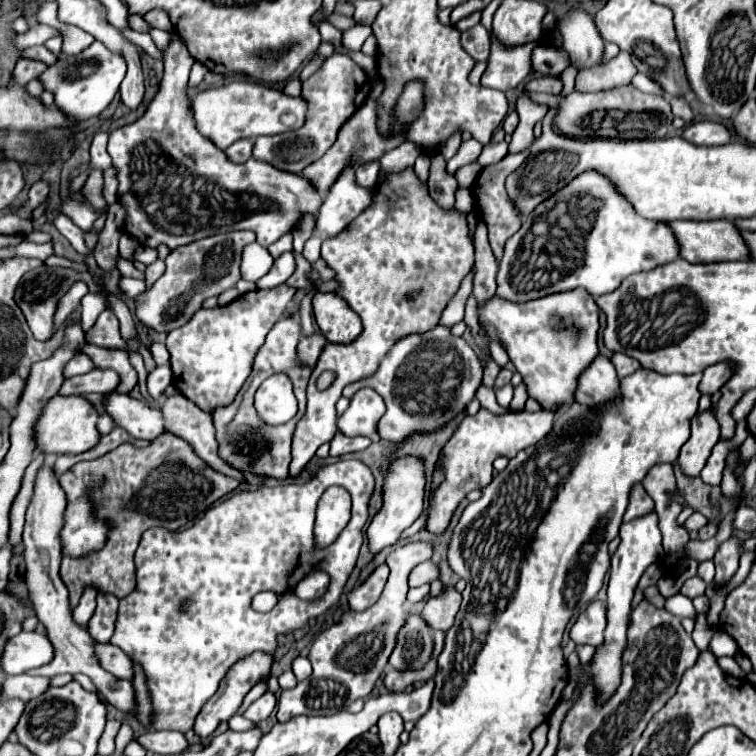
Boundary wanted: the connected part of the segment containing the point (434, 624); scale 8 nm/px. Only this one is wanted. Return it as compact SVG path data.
M447 587L441 597L431 597L423 609L423 619L435 631L449 631L461 605L461 593Z

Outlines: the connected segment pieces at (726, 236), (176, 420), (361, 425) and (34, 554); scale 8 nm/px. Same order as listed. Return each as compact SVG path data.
M673 221L669 223L669 229L673 231L679 247L681 247L681 259L689 263L713 263L713 261L739 261L747 259L749 251L745 247L745 241L741 239L741 231L735 227L733 221Z
M181 393L171 395L161 405L165 415L165 427L167 431L179 435L189 445L193 445L193 451L203 457L213 469L221 471L238 479L241 483L246 480L243 475L229 467L219 455L217 455L217 441L215 441L215 427L211 421L211 415L201 411L193 401L185 399Z
M361 389L351 399L349 409L337 419L337 427L347 437L369 437L371 441L379 441L377 423L385 413L385 403L381 395L373 389Z
M43 467L37 475L37 483L35 483L35 495L31 499L31 505L27 509L27 523L25 523L25 531L23 531L23 555L25 555L25 563L27 563L27 573L25 573L25 585L29 589L29 601L37 611L37 619L45 625L47 629L47 637L53 643L53 659L51 663L29 671L31 675L43 675L43 677L55 677L55 675L63 675L63 673L83 673L87 675L97 691L117 709L121 711L131 711L135 709L135 695L133 695L133 687L131 681L125 679L117 679L111 673L107 673L93 651L93 639L89 637L87 629L77 625L71 617L71 609L69 609L69 599L67 599L67 587L59 577L59 563L61 563L61 527L63 527L63 513L65 513L67 501L65 501L65 493L55 477L55 473L47 467Z

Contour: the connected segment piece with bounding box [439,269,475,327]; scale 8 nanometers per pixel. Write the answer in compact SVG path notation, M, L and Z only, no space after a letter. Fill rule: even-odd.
M471 269L471 271L465 275L465 279L461 281L459 291L457 291L457 293L455 293L455 297L449 301L449 305L443 309L441 319L439 319L439 325L453 327L455 323L463 321L465 301L467 301L467 297L471 295L471 289L473 289L473 275L475 275L475 269Z

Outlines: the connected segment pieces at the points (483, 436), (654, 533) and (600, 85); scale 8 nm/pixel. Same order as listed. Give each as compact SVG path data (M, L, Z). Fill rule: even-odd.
M479 409L477 415L465 415L451 439L443 447L443 463L447 469L445 481L435 491L433 507L429 513L427 529L433 533L443 533L449 525L449 519L457 505L465 499L465 495L473 489L481 489L491 483L493 461L497 457L505 456L511 459L517 451L531 447L535 441L541 441L553 427L553 413L551 411L511 411L503 415L495 415L487 409Z
M651 511L649 515L643 515L641 519L633 519L629 523L621 525L619 531L621 545L611 557L611 569L609 569L609 587L607 587L607 629L605 629L605 643L597 647L593 657L591 675L595 679L599 697L599 703L605 703L613 691L617 689L617 683L621 679L621 653L627 643L627 627L629 627L629 615L631 615L631 599L635 593L641 576L653 563L661 561L665 551L661 547L661 531L657 525L657 513Z
M619 53L615 59L611 59L603 67L591 67L591 69L581 69L577 73L577 91L601 91L601 89L611 89L617 85L627 85L631 83L633 75L637 69L633 67L631 59L627 53Z

